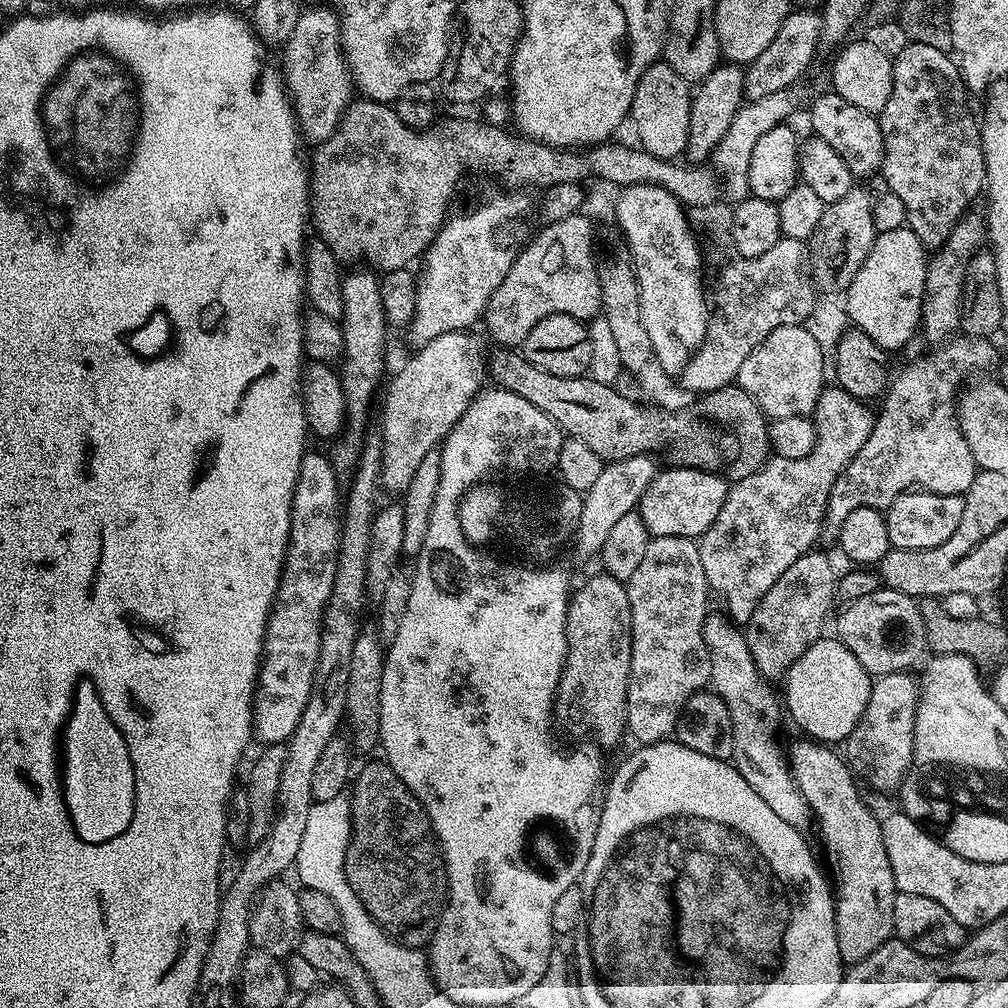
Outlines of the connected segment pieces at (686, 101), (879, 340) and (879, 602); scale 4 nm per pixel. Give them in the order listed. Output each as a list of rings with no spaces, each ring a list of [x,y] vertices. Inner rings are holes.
[[[666,62],[652,64],[638,78],[638,86],[634,90],[634,102],[630,113],[630,124],[636,127],[636,136],[639,147],[645,152],[654,154],[662,160],[675,161],[683,157],[688,150],[688,131],[690,130],[690,106],[692,105],[692,92],[689,81],[684,80]]]
[[[905,226],[898,230],[886,230],[877,235],[875,242],[870,246],[870,254],[866,254],[866,262],[862,262],[858,274],[854,274],[846,290],[849,321],[858,330],[862,330],[866,338],[870,338],[879,348],[883,348],[885,353],[892,354],[895,348],[902,347],[915,332],[917,335],[921,327],[924,311],[924,287],[928,277],[929,263],[929,253],[912,228]]]
[[[881,586],[874,594],[866,594],[866,598],[849,600],[843,605],[840,613],[835,613],[835,639],[841,640],[862,662],[868,675],[875,678],[908,672],[911,664],[926,652],[922,614],[919,612],[919,603],[913,597],[902,594],[893,588]]]

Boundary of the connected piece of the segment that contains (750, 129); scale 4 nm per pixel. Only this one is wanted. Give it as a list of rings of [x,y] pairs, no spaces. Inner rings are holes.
[[[793,86],[786,90],[777,90],[774,94],[765,94],[763,98],[754,98],[741,104],[734,114],[734,122],[726,130],[722,142],[711,154],[710,160],[722,173],[722,196],[726,201],[739,202],[750,195],[748,190],[748,175],[750,174],[750,158],[754,155],[754,146],[766,130],[774,130],[774,126],[791,121],[791,116],[803,109],[809,103],[810,95],[801,86]],[[804,104],[804,105],[803,105]],[[724,171],[724,172],[723,172]]]

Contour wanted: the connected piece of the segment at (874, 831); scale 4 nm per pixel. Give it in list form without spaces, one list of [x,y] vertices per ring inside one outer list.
[[[811,738],[799,739],[787,745],[786,759],[794,782],[808,803],[814,828],[820,831],[820,844],[832,867],[830,880],[836,901],[838,950],[841,961],[851,966],[893,939],[892,915],[897,893],[894,874],[890,870],[890,858],[886,858],[880,820],[864,805],[856,789],[857,777],[853,776],[848,761],[835,747]]]

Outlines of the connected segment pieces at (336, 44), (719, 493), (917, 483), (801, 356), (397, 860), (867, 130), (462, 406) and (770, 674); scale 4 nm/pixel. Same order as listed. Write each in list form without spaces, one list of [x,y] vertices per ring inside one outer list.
[[[305,7],[300,13],[294,34],[282,45],[284,64],[282,75],[289,96],[300,121],[300,131],[305,141],[313,140],[319,146],[330,139],[340,125],[340,119],[353,103],[354,81],[344,58],[344,44],[340,41],[340,17],[335,8]]]
[[[672,466],[657,471],[656,477],[646,486],[646,494],[642,494],[638,511],[646,526],[649,537],[654,536],[691,536],[699,538],[718,518],[718,510],[722,510],[722,502],[726,502],[730,484],[716,472],[707,472],[697,468]]]
[[[963,334],[953,335],[947,342],[933,347],[929,356],[906,365],[897,376],[895,373],[891,377],[879,405],[880,412],[878,408],[875,413],[876,421],[870,438],[866,438],[862,450],[854,454],[852,461],[838,474],[834,486],[830,486],[830,498],[826,502],[822,525],[822,536],[825,541],[839,541],[842,522],[846,522],[852,511],[859,508],[887,510],[894,502],[894,498],[898,498],[903,492],[915,490],[963,496],[970,490],[978,469],[974,462],[974,454],[970,454],[970,448],[966,446],[966,438],[960,429],[960,420],[956,417],[956,401],[965,383],[963,380],[967,376],[997,363],[996,348],[992,343],[993,341],[988,338],[975,340]]]
[[[791,324],[766,334],[763,342],[747,355],[736,374],[735,383],[746,390],[746,394],[758,402],[765,416],[772,420],[811,417],[815,413],[818,398],[826,387],[824,367],[824,352],[819,348],[814,334],[810,334],[804,324]]]
[[[379,763],[359,769],[350,784],[352,801],[346,812],[352,818],[352,833],[344,851],[344,873],[385,934],[397,944],[423,949],[448,899],[444,856],[420,799],[389,764]]]
[[[825,90],[815,100],[816,97],[807,109],[808,120],[812,123],[811,131],[815,136],[822,138],[822,142],[827,142],[840,155],[842,162],[850,166],[853,177],[872,176],[875,172],[877,175],[884,166],[884,143],[879,119],[873,113],[846,102],[846,98],[831,90]]]
[[[465,330],[434,338],[434,342],[415,349],[413,356],[393,374],[392,381],[391,376],[387,381],[380,471],[380,487],[385,493],[403,494],[408,489],[422,458],[439,449],[448,431],[466,414],[473,398],[485,387],[485,337],[472,334]]]
[[[813,550],[802,554],[798,562],[790,567],[766,590],[762,602],[746,625],[748,649],[754,658],[754,666],[765,681],[783,681],[784,675],[814,646],[814,642],[825,635],[824,623],[829,623],[828,607],[836,600],[836,582],[838,571],[832,560],[824,552]]]

